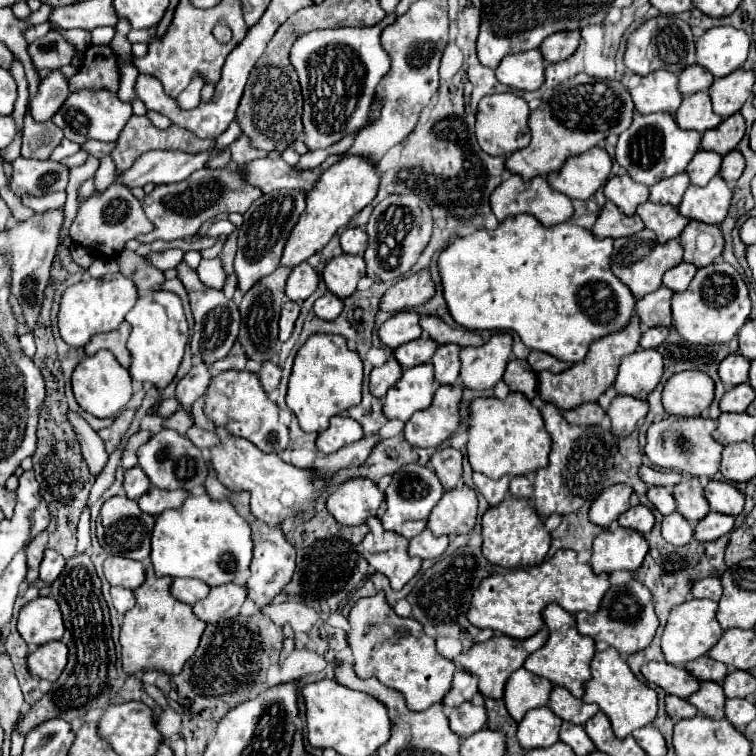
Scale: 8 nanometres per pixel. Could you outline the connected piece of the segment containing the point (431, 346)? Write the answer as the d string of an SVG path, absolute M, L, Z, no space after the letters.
M420 336L408 344L402 344L394 350L394 358L398 360L398 364L402 368L414 368L414 366L420 366L420 364L426 364L430 362L430 358L434 356L438 344L428 338L428 336Z

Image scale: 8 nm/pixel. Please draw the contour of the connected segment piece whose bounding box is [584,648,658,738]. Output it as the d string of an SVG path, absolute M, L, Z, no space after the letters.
M614 648L596 652L590 662L590 672L592 672L592 678L586 684L584 700L600 706L600 710L610 718L612 730L618 738L626 738L628 734L650 724L656 718L656 710L658 710L656 692L632 674L626 660Z

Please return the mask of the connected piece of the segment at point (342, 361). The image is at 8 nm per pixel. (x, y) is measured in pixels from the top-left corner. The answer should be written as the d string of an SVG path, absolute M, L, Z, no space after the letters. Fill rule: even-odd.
M314 334L298 350L288 378L286 406L296 414L298 424L306 432L324 432L328 420L346 412L360 402L362 390L362 360L356 352L346 348L342 336Z

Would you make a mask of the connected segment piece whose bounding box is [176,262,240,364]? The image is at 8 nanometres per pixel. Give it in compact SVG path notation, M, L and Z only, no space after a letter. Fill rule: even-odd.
M180 262L176 266L176 270L178 270L178 280L184 284L184 288L188 292L192 314L194 314L194 334L192 334L192 342L190 342L192 354L200 356L206 364L212 364L214 360L224 358L238 338L238 330L240 330L238 306L232 300L228 300L222 290L214 290L214 288L204 286L198 280L196 270L192 270L186 262Z

